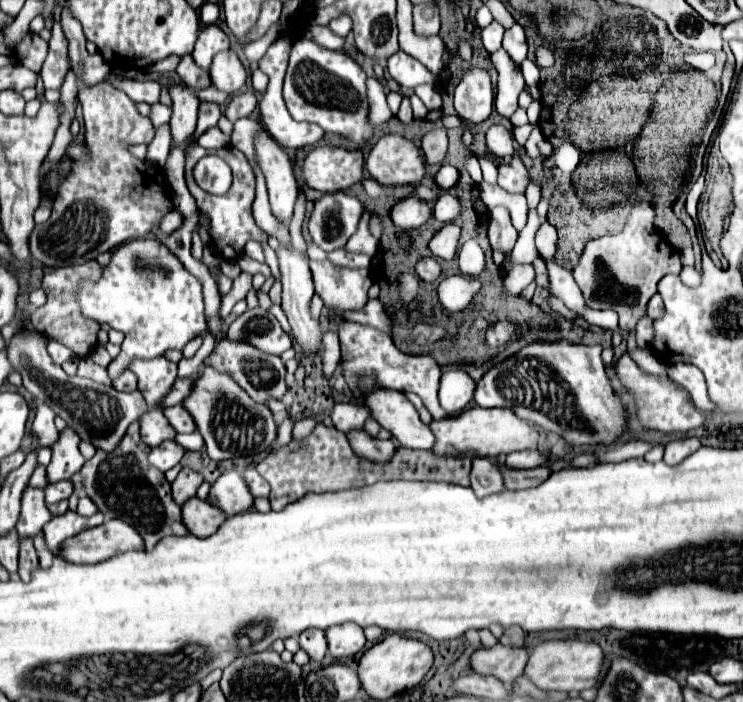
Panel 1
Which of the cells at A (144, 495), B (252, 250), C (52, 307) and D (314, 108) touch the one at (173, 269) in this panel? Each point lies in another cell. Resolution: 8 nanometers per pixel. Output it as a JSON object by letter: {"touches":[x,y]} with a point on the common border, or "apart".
{"A":"apart","B":"apart","C":{"touches":[79,303]},"D":"apart"}

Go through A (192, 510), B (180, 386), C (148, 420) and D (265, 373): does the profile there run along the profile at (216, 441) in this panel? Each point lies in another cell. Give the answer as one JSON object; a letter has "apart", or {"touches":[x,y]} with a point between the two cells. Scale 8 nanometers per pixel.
{"A":"apart","B":{"touches":[184,398]},"C":{"touches":[169,421]},"D":{"touches":[236,383]}}

